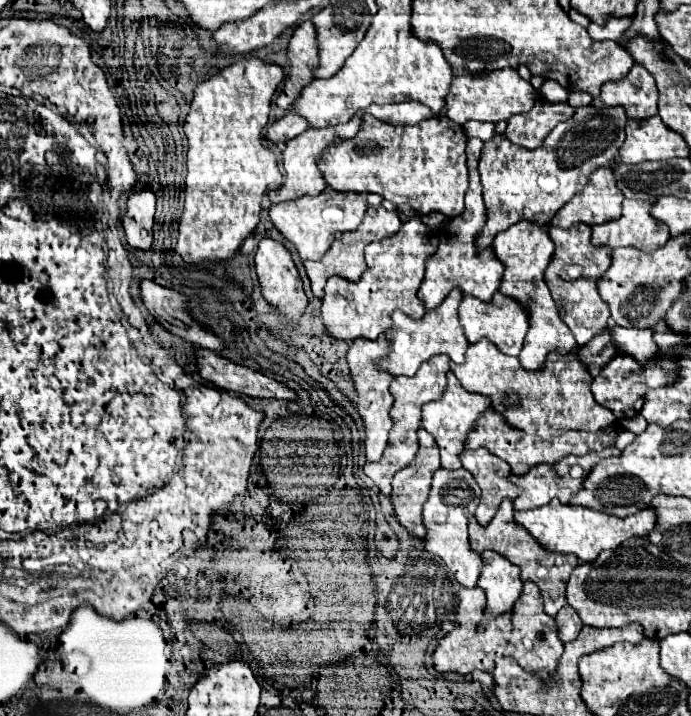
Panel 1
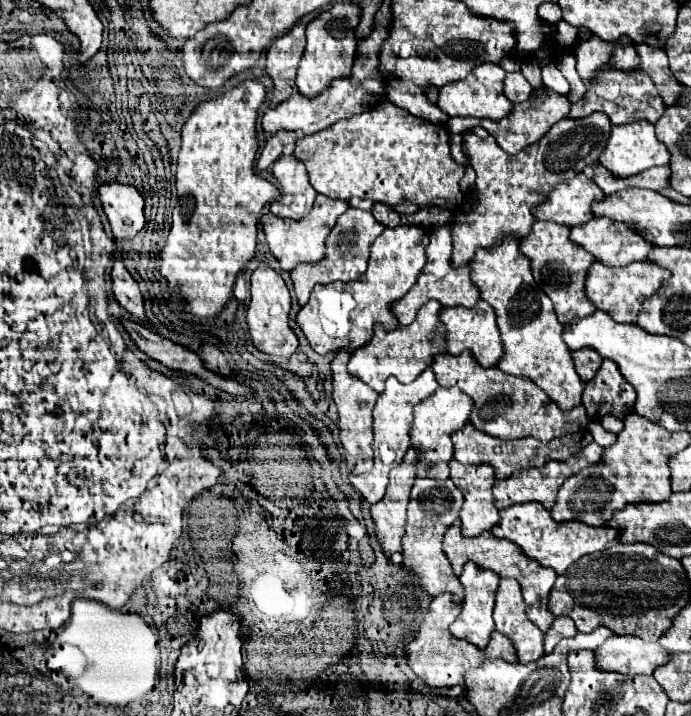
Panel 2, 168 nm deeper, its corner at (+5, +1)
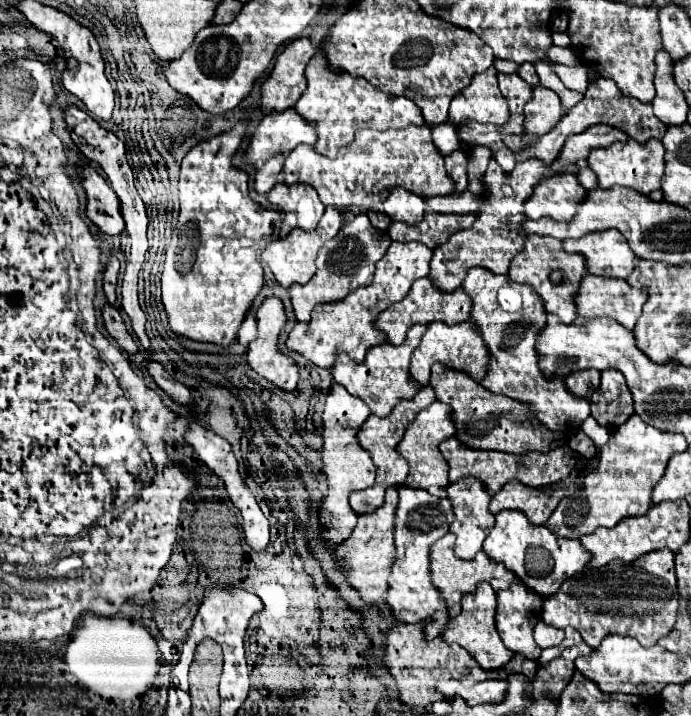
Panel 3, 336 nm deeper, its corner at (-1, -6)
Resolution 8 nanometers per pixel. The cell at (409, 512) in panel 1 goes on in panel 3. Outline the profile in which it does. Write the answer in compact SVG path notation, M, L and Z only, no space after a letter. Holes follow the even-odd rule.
M397 485L385 493L385 503L375 509L373 513L359 515L359 523L355 525L353 533L337 545L333 551L335 569L341 571L347 583L359 591L361 599L367 605L381 605L383 595L387 595L387 577L391 573L391 563L395 561L395 545L393 545L393 521L395 521L395 507L397 507Z

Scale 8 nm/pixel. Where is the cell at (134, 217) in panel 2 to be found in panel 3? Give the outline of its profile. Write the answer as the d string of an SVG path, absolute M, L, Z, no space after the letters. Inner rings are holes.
M79 161L77 167L81 177L81 187L87 197L85 213L99 227L99 231L107 235L119 235L123 231L123 215L119 211L119 199L115 199L115 193L107 185L107 181L89 167L87 161Z

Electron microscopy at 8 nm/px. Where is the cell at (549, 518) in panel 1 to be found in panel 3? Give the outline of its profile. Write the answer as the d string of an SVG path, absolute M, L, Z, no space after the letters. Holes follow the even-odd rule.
M501 511L495 515L495 527L485 539L483 551L491 561L503 563L521 583L545 597L553 595L565 579L585 569L591 561L591 553L579 541L551 535L543 525L531 525L521 511Z

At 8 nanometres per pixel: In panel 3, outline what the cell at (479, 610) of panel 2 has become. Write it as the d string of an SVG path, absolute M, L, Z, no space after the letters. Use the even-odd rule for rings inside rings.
M479 583L475 593L463 597L461 605L463 605L461 613L447 623L441 637L447 643L457 643L463 649L467 649L469 655L487 671L493 671L493 669L499 669L499 667L507 665L515 653L503 647L501 639L499 639L499 633L495 629L495 591L491 591L491 585L489 583Z

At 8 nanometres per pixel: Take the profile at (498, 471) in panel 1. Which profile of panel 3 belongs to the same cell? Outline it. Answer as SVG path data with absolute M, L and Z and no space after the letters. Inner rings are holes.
M467 477L467 479L459 479L459 483L447 485L447 499L451 501L453 511L455 511L455 519L449 525L449 533L457 537L455 547L453 547L455 557L469 561L477 555L477 551L481 551L483 539L491 533L491 527L495 523L495 517L489 513L491 497L487 495L487 491L483 491L483 485L475 477Z

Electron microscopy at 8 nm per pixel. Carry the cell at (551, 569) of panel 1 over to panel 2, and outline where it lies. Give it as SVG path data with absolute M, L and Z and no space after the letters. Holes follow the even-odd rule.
M455 520L453 526L449 528L449 532L445 534L445 554L449 554L449 562L453 564L453 570L457 577L463 570L463 564L467 560L473 560L475 564L481 564L481 568L489 568L493 572L497 572L501 578L514 578L521 584L523 588L523 598L527 602L527 616L543 630L547 632L549 624L553 622L553 614L547 606L549 602L549 592L557 580L557 572L553 568L543 568L541 564L537 564L537 560L525 556L521 552L521 548L517 544L513 544L511 540L505 538L495 538L491 532L483 532L475 538L467 538L461 534L461 520Z

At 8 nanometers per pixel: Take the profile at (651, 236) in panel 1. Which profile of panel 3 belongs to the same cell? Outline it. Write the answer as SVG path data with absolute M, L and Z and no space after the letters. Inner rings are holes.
M597 231L581 239L565 239L563 249L567 253L583 255L589 273L615 279L631 275L637 261L619 231Z

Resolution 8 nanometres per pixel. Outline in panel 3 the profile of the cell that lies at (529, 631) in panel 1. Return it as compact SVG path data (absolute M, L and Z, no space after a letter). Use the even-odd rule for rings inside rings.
M513 583L509 589L497 593L495 627L501 635L503 645L515 653L523 653L527 659L533 659L533 661L537 661L541 655L541 647L533 639L533 629L539 621L539 609L537 607L541 607L541 603L543 603L543 599L539 595L535 595L535 591L531 591L529 587L521 585L521 583Z

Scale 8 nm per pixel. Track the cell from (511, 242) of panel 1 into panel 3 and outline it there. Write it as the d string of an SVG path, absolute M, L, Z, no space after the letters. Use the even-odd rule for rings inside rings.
M483 267L467 271L467 279L461 287L473 301L469 321L481 331L483 343L491 355L491 367L487 367L487 375L481 385L491 393L501 393L509 399L531 405L529 413L549 431L577 431L589 417L589 403L585 399L575 399L559 379L555 379L555 383L547 383L537 367L535 339L545 323L545 311L543 303L539 303L539 295L535 295L527 285L511 283L505 275L491 275L491 271L483 271Z

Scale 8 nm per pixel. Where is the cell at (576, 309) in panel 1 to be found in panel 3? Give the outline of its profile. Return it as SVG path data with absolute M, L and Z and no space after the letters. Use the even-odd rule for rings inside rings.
M527 235L523 249L513 257L507 277L515 283L531 285L533 291L541 297L545 311L559 315L563 323L571 323L575 315L575 307L571 307L571 295L575 295L575 287L579 287L579 279L587 273L583 255L565 253L559 239L547 239L543 235Z

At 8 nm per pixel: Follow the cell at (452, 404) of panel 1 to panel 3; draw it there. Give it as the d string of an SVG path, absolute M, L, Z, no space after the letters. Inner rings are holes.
M435 401L409 423L401 443L397 445L397 451L405 461L409 463L409 475L405 479L407 487L413 489L425 489L435 497L445 497L447 483L447 463L443 463L443 455L439 455L439 443L453 437L455 427L451 427L451 407L445 407L443 403Z

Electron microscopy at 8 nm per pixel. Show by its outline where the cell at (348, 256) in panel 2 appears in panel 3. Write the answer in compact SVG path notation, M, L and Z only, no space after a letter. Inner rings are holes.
M357 215L351 223L345 223L341 227L341 231L333 239L329 239L325 243L323 251L319 253L317 273L313 275L313 279L305 285L289 287L289 297L291 297L291 305L293 305L293 313L295 313L297 321L309 323L311 311L315 305L343 301L357 287L369 285L373 281L375 263L385 255L389 245L391 245L391 239L387 239L387 233L375 229L369 223L367 215Z

